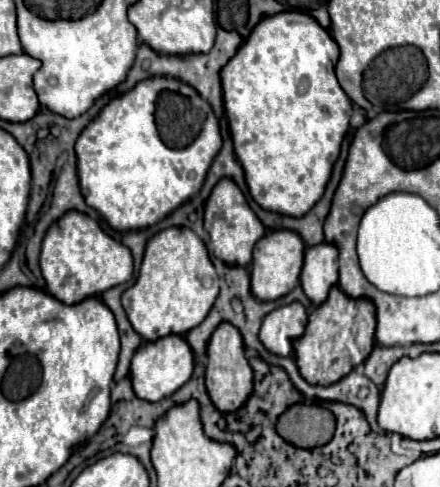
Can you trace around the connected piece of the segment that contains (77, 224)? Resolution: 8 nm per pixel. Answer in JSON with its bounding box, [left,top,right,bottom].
[41,212,133,304]

